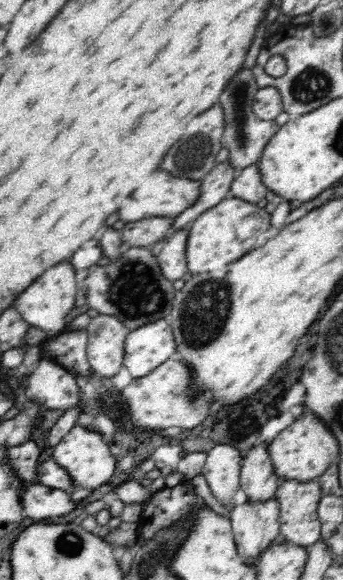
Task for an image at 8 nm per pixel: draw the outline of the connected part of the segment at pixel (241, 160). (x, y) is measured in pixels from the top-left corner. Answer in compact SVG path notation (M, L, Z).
M241 69L219 97L219 105L225 112L225 133L221 137L221 146L223 146L224 158L235 166L237 175L244 167L258 163L265 145L280 128L280 125L274 121L263 121L252 112L250 101L259 88L252 70Z

